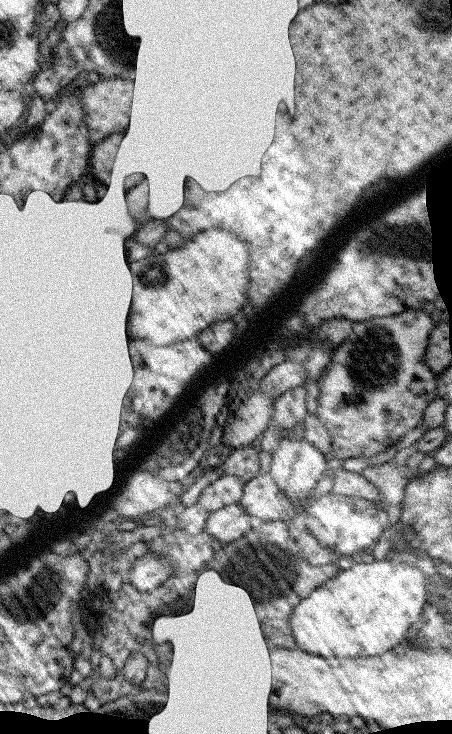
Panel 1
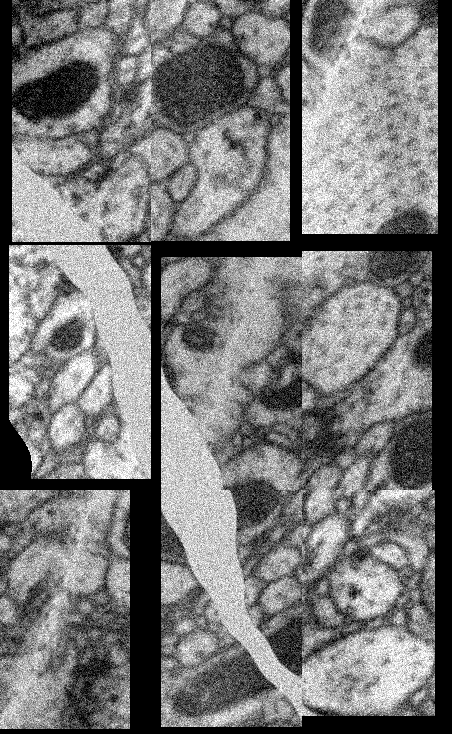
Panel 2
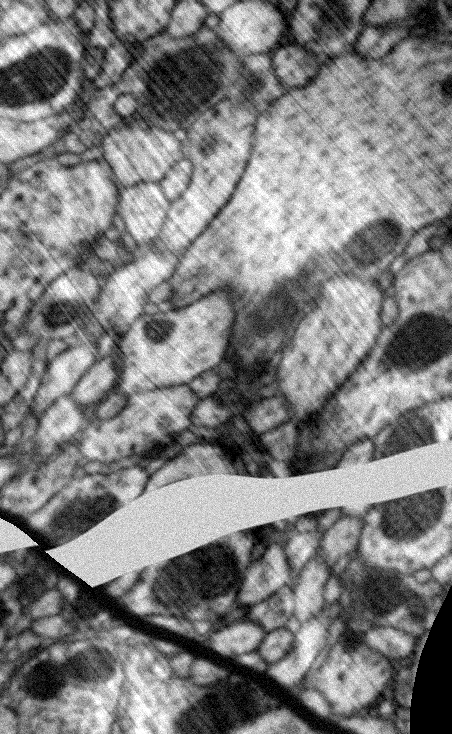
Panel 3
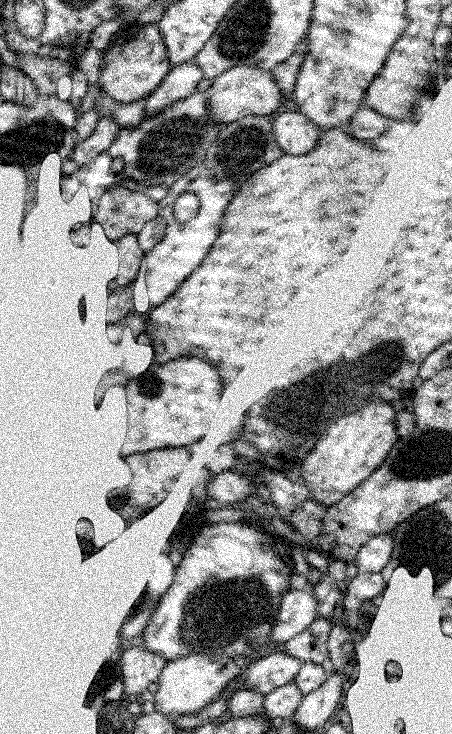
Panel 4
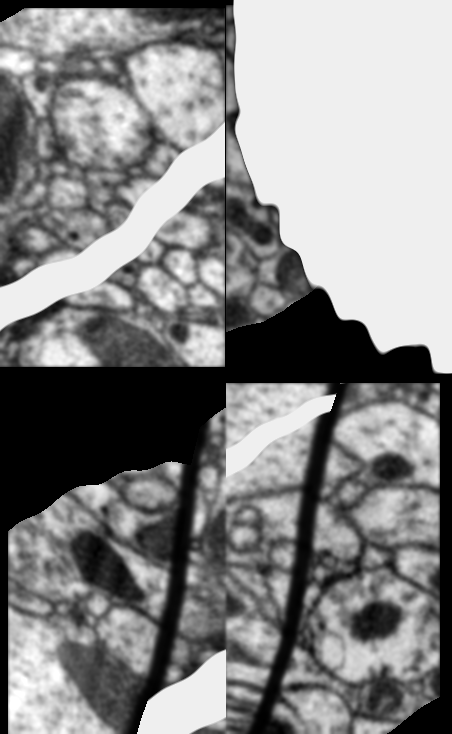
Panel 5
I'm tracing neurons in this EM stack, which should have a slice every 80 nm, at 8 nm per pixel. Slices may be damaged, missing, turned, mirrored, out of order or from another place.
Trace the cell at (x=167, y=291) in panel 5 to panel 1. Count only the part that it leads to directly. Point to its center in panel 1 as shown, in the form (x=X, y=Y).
(x=226, y=491)

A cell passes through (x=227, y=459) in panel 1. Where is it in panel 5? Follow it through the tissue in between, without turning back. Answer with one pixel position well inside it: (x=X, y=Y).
(x=85, y=229)

